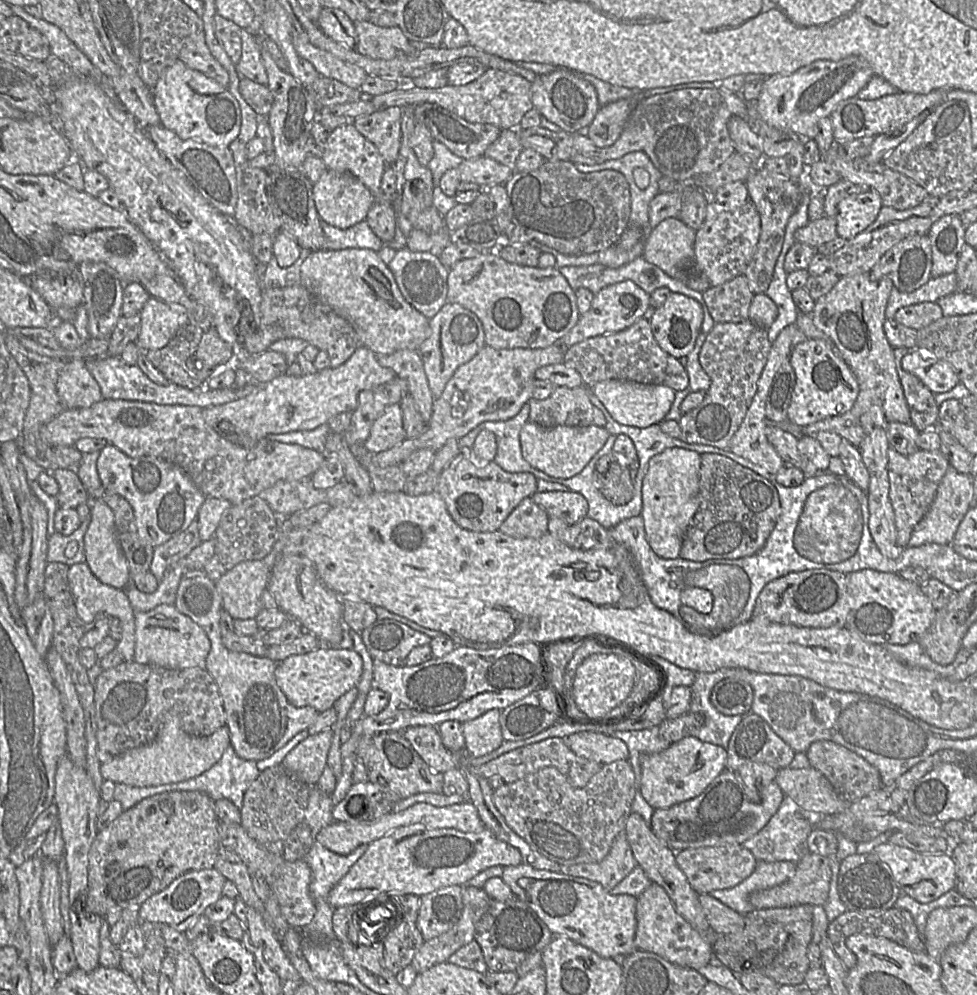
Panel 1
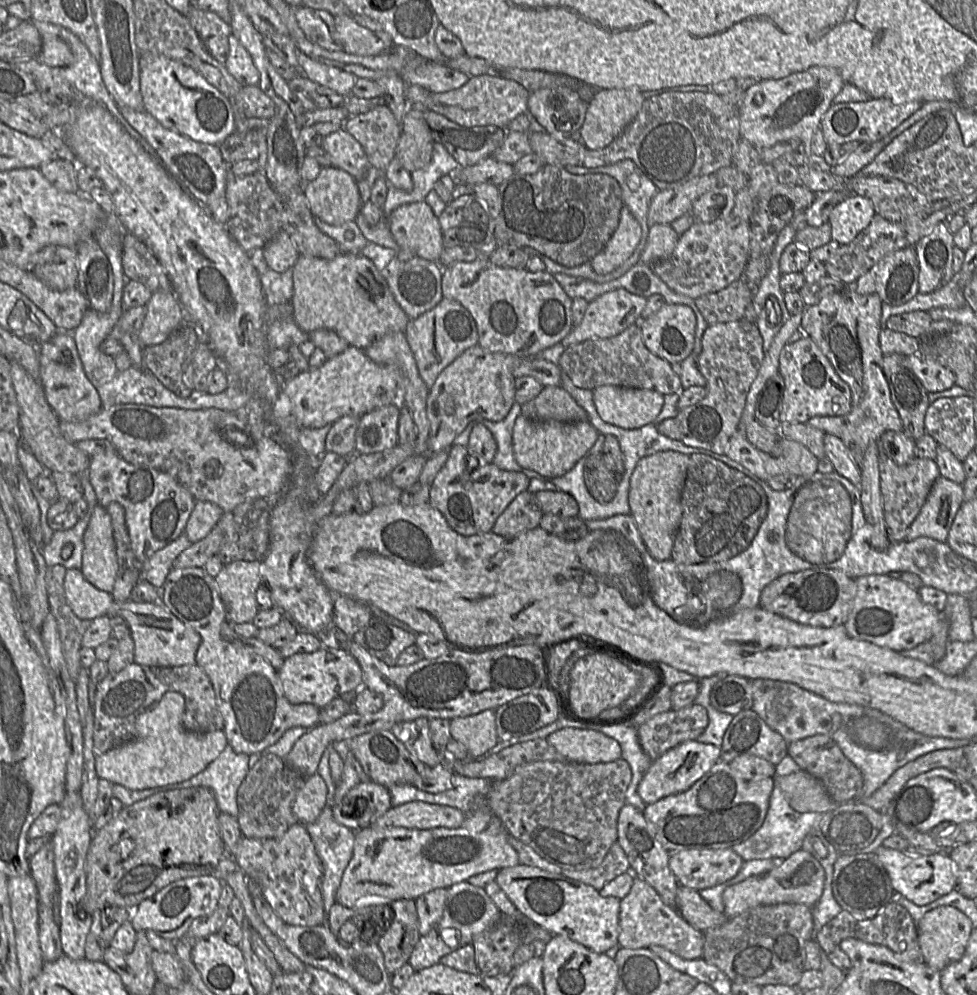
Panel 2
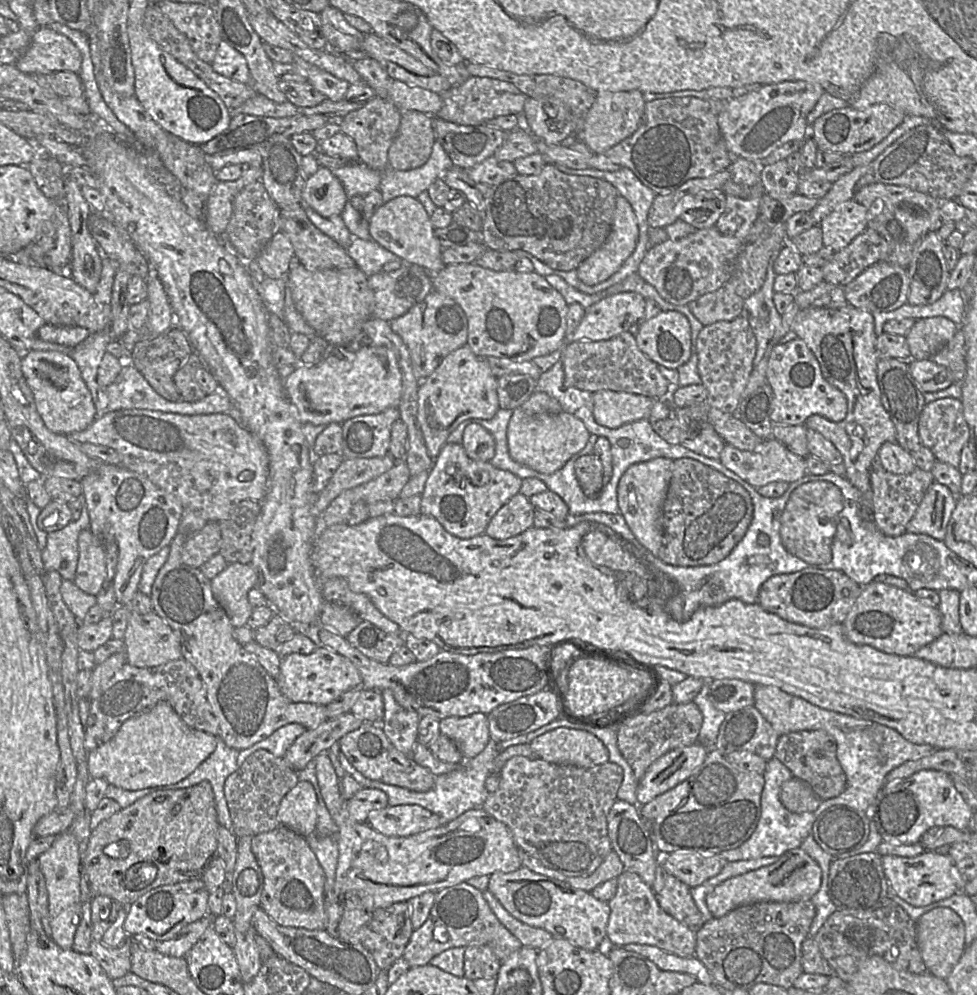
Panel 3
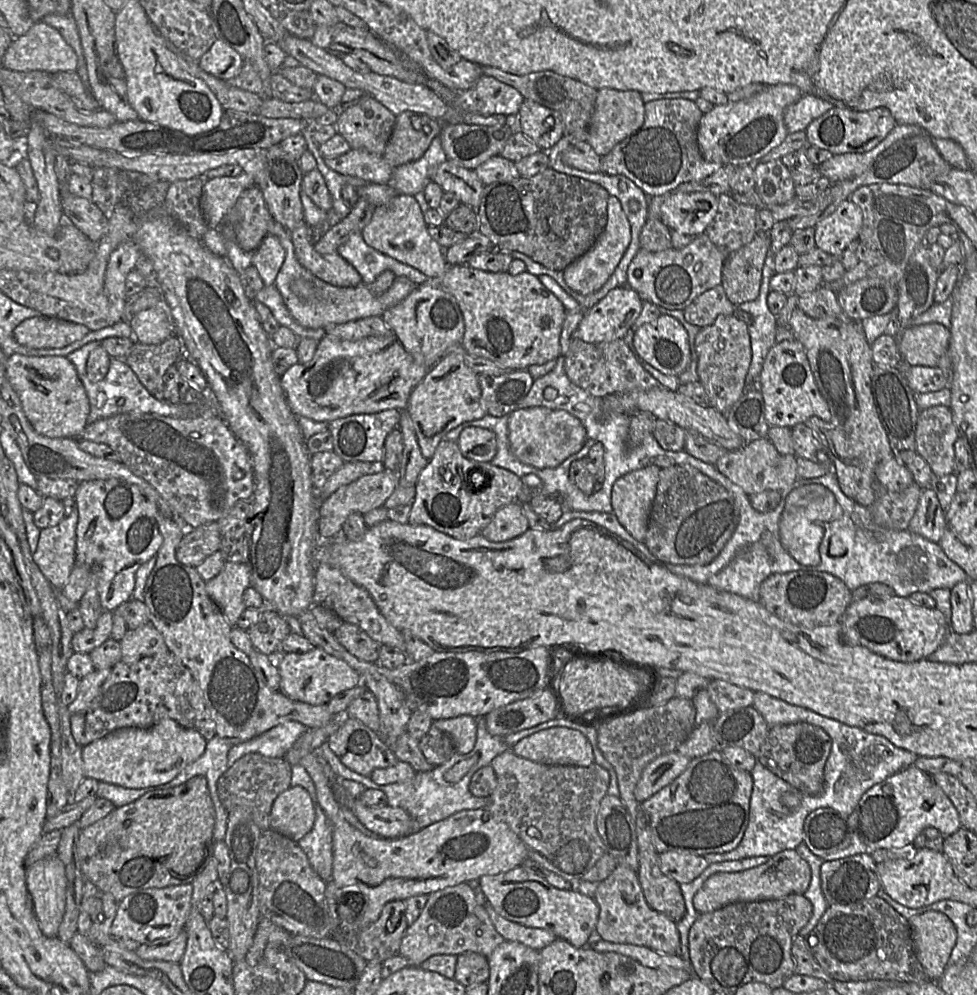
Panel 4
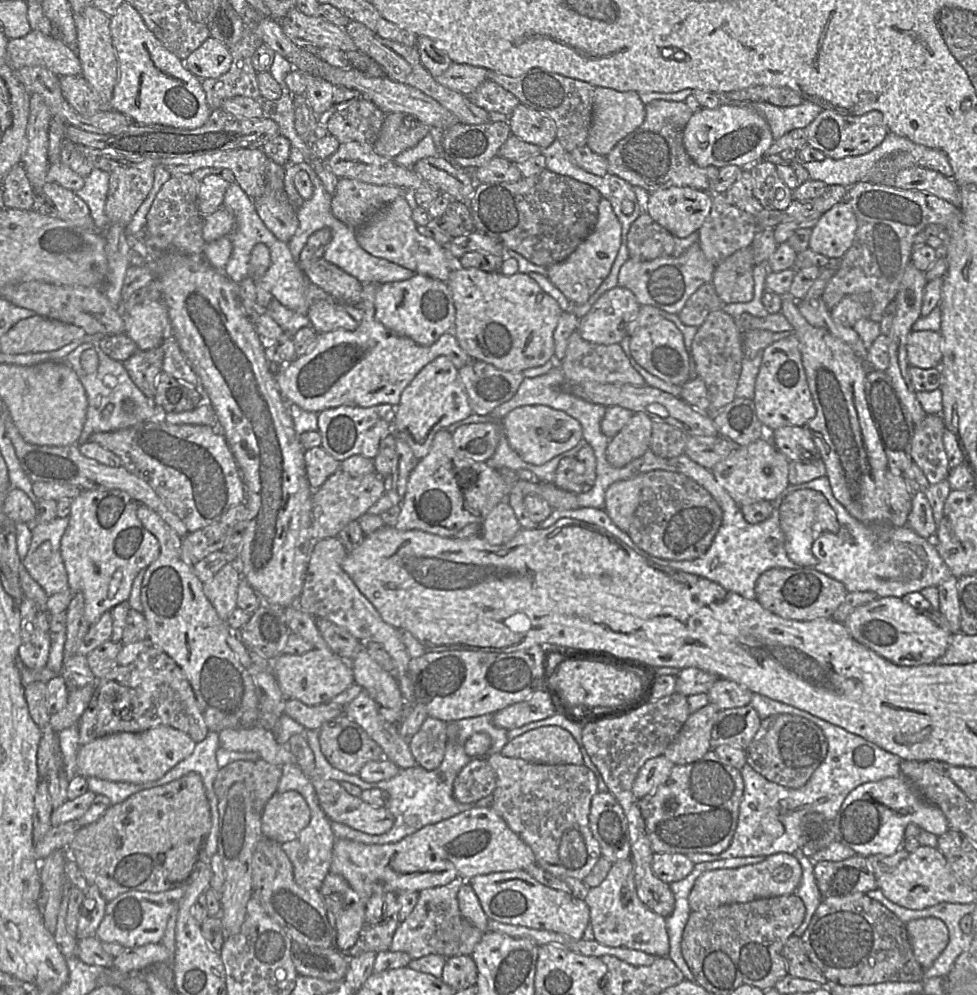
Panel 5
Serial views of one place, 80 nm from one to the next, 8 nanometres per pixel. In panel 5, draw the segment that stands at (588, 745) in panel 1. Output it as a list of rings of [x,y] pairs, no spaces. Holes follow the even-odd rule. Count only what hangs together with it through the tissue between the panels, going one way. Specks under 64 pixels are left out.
[[[554,725],[541,726],[509,740],[500,753],[505,757],[539,764],[584,763],[582,748],[573,735]]]

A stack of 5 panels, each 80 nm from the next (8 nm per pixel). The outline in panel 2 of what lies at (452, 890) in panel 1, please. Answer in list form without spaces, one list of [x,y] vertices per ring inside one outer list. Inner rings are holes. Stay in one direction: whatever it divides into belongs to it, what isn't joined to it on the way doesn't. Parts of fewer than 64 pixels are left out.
[[[448,888],[434,889],[415,900],[418,931],[421,936],[434,928],[442,917]]]

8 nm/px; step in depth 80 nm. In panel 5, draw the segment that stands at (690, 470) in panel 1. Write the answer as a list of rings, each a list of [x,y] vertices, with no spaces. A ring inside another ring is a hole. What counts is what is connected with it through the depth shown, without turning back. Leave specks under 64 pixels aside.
[[[643,475],[613,483],[605,493],[604,510],[622,531],[628,531],[639,504]]]

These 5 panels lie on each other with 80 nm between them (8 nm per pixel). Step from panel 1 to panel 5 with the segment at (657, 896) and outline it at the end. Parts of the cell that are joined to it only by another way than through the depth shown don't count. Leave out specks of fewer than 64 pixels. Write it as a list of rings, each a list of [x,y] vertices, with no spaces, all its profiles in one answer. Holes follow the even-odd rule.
[[[630,859],[613,863],[605,880],[599,886],[590,888],[584,900],[590,909],[590,926],[595,941],[609,947],[628,948],[656,957],[668,957],[670,941],[666,918],[650,910],[639,899]]]

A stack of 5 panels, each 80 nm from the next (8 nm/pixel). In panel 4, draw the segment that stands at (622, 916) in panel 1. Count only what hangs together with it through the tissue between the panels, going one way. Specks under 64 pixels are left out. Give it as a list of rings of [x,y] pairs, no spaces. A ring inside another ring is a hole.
[[[518,866],[505,873],[483,876],[479,879],[479,883],[479,888],[486,896],[488,903],[496,913],[507,920],[527,927],[547,930],[577,948],[587,947],[591,934],[596,931],[600,909],[594,898],[583,895],[575,889],[558,889],[529,869]]]

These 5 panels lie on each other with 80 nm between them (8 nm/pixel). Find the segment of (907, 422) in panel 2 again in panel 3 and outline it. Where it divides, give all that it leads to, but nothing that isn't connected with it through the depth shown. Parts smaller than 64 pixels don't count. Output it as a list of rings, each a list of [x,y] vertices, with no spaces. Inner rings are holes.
[[[895,358],[879,359],[877,382],[881,392],[881,403],[896,428],[895,442],[910,453],[916,452],[920,448],[919,419],[926,403],[924,393],[911,375],[907,362]]]

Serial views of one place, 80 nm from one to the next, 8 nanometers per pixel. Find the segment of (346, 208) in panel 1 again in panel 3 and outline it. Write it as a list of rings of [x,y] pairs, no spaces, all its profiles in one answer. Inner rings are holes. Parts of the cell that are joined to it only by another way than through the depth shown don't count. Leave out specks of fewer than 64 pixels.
[[[325,166],[306,178],[301,197],[302,203],[323,217],[340,216],[348,202],[341,181]]]

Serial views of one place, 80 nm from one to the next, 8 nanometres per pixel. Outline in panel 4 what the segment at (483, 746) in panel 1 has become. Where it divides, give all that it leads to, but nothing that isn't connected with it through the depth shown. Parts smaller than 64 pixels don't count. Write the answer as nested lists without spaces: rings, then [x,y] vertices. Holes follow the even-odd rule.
[[[470,715],[455,718],[439,719],[434,726],[448,734],[453,742],[455,751],[460,754],[471,752],[477,739],[477,720]]]

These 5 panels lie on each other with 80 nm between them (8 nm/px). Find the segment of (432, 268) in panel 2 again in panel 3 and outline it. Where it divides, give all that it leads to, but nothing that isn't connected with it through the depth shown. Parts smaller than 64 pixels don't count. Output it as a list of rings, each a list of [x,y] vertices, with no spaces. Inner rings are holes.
[[[408,263],[392,272],[380,271],[368,277],[368,285],[374,292],[374,308],[371,318],[391,321],[405,314],[415,304],[423,301],[434,290],[432,273],[416,264]]]

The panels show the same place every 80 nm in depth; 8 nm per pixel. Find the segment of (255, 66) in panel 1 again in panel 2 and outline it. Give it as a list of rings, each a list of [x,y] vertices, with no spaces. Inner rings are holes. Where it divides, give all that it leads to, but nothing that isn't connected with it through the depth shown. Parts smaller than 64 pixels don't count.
[[[230,35],[229,51],[223,62],[227,71],[242,85],[258,85],[260,73],[248,51]]]

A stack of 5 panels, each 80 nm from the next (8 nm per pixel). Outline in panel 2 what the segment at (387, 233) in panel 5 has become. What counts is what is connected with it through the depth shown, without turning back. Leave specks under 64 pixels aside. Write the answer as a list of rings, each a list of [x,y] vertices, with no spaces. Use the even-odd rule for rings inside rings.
[[[425,201],[403,204],[387,217],[389,229],[400,248],[410,249],[415,256],[439,262],[443,231],[438,216]]]

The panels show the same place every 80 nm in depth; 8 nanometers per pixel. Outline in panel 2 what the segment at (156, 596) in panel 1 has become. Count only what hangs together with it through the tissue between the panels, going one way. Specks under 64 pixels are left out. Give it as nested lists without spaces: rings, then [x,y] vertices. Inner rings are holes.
[[[183,532],[175,540],[150,556],[143,565],[142,578],[156,588],[161,588],[176,558],[191,544]]]

